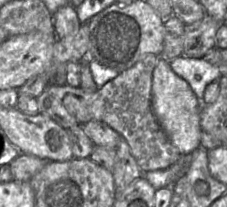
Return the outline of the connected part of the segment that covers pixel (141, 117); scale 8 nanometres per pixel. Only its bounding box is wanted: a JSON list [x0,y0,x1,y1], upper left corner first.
[46,54,181,173]

